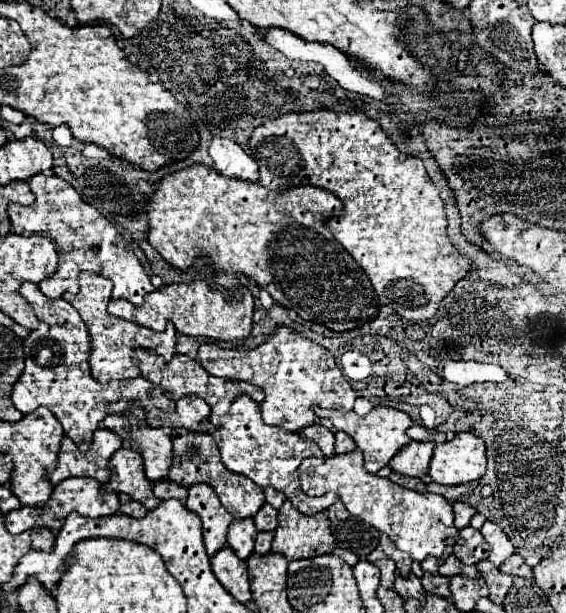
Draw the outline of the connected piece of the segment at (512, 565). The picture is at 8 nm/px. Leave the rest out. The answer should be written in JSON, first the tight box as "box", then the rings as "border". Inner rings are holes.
{"box":[500,553,532,577],"border":[[[514,553],[514,557],[500,567],[500,571],[508,575],[518,575],[518,577],[532,577],[532,569],[524,563],[524,559],[518,553]]]}

